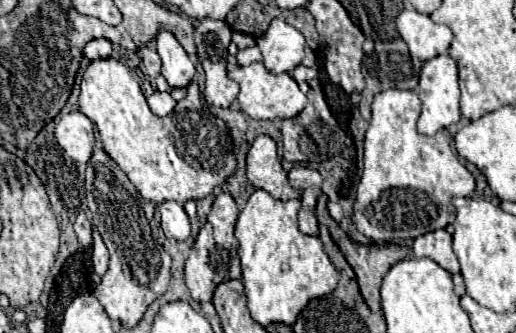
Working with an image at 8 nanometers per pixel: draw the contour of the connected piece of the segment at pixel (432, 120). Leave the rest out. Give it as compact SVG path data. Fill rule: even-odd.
M438 55L424 63L420 73L420 83L416 87L422 99L422 115L418 119L418 131L424 135L434 135L436 131L450 127L460 121L460 89L458 89L458 67L450 55Z

